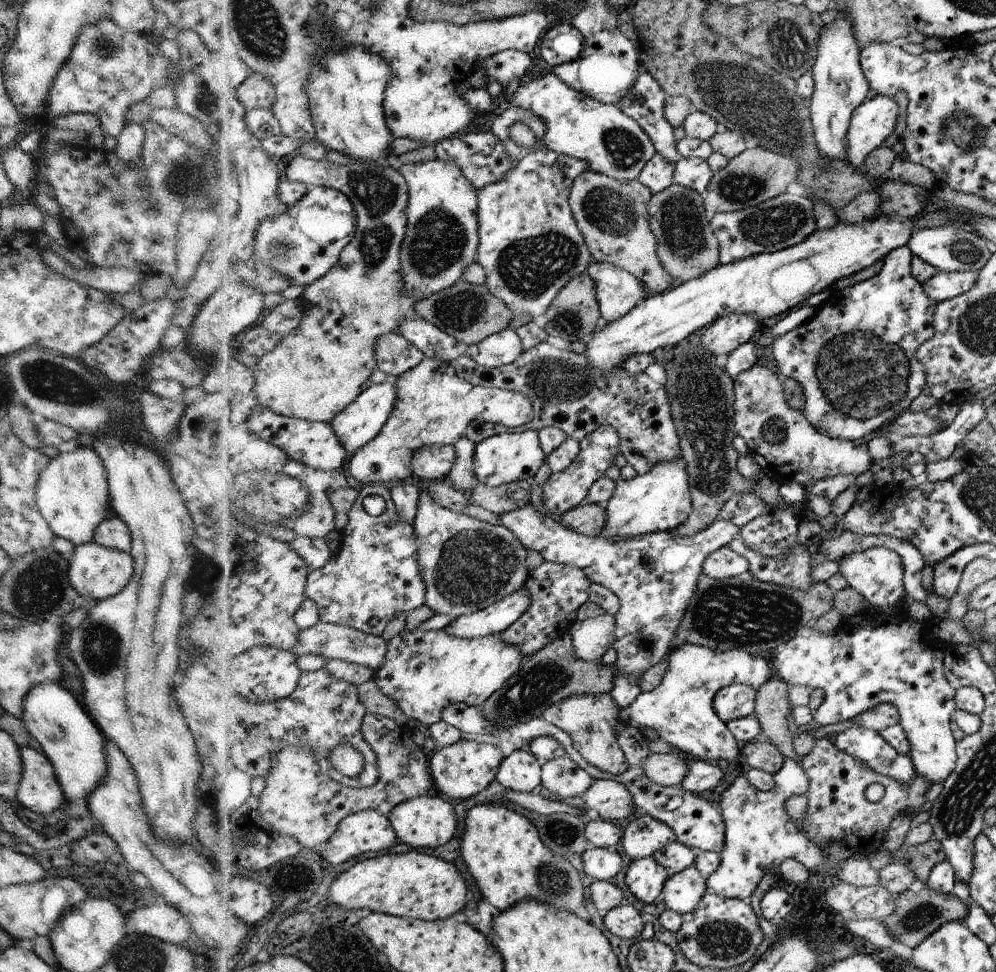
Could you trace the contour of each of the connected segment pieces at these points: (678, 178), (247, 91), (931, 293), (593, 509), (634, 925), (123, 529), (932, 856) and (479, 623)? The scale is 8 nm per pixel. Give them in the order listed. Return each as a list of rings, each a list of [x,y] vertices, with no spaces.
[[[681,157],[675,164],[673,182],[684,185],[699,192],[706,190],[707,184],[712,178],[707,159],[698,157]]]
[[[256,73],[243,79],[243,84],[237,86],[239,99],[248,111],[254,109],[272,109],[278,100],[276,85],[271,78],[262,73]]]
[[[954,271],[936,273],[926,283],[922,284],[924,292],[937,303],[963,295],[965,292],[971,291],[978,283],[980,271]]]
[[[584,502],[561,515],[561,523],[566,528],[587,537],[600,536],[603,528],[607,526],[606,508],[594,503]]]
[[[622,902],[603,914],[603,922],[612,934],[620,938],[636,938],[644,928],[638,911],[632,904]]]
[[[119,517],[104,519],[96,528],[93,541],[100,546],[129,553],[132,548],[131,532]]]
[[[932,838],[928,842],[916,846],[904,845],[900,849],[891,852],[891,856],[894,862],[910,869],[915,874],[915,878],[924,885],[927,884],[932,868],[942,859],[947,858],[943,846]]]
[[[524,586],[518,592],[512,593],[484,610],[462,615],[453,620],[446,628],[455,637],[463,639],[496,635],[505,631],[520,618],[520,615],[527,612],[529,604],[530,593]]]

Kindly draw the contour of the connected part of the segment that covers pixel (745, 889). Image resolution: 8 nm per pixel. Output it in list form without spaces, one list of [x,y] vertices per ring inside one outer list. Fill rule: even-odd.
[[[785,759],[781,769],[773,774],[774,786],[769,791],[761,791],[747,779],[747,775],[736,777],[734,782],[722,793],[720,801],[717,804],[726,824],[726,840],[723,844],[723,850],[717,852],[696,852],[694,865],[703,876],[707,879],[707,890],[715,895],[727,899],[746,900],[751,898],[752,893],[756,890],[758,882],[766,874],[766,870],[772,864],[780,864],[784,860],[797,860],[802,866],[809,871],[812,868],[818,868],[824,864],[824,854],[820,847],[813,845],[808,837],[799,829],[796,820],[792,820],[785,810],[784,803],[786,799],[794,794],[805,794],[810,787],[809,778],[803,769],[803,765],[796,759]]]

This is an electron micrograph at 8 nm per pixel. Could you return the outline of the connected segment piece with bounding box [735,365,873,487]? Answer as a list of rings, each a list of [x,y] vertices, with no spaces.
[[[756,365],[754,368],[749,368],[747,371],[744,371],[742,374],[735,376],[736,384],[736,402],[735,402],[735,427],[736,434],[740,435],[746,442],[749,451],[746,453],[752,457],[752,460],[756,462],[759,466],[759,470],[763,472],[770,480],[774,482],[778,482],[778,484],[791,483],[792,481],[796,481],[798,484],[805,486],[811,486],[812,483],[818,482],[824,476],[835,477],[836,475],[858,475],[862,474],[862,472],[866,472],[871,467],[871,463],[873,460],[871,459],[871,453],[869,452],[869,448],[867,447],[867,439],[858,439],[855,441],[847,441],[840,439],[832,439],[828,435],[822,434],[820,431],[816,430],[815,425],[811,423],[803,415],[802,411],[793,409],[789,404],[786,404],[786,400],[784,400],[784,388],[782,388],[782,384],[778,382],[778,376],[770,370],[770,368],[764,368],[764,366]]]

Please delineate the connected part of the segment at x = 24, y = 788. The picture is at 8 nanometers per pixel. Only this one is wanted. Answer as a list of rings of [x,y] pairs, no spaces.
[[[30,745],[22,747],[20,754],[23,773],[15,799],[32,812],[51,815],[66,802],[52,763]]]

